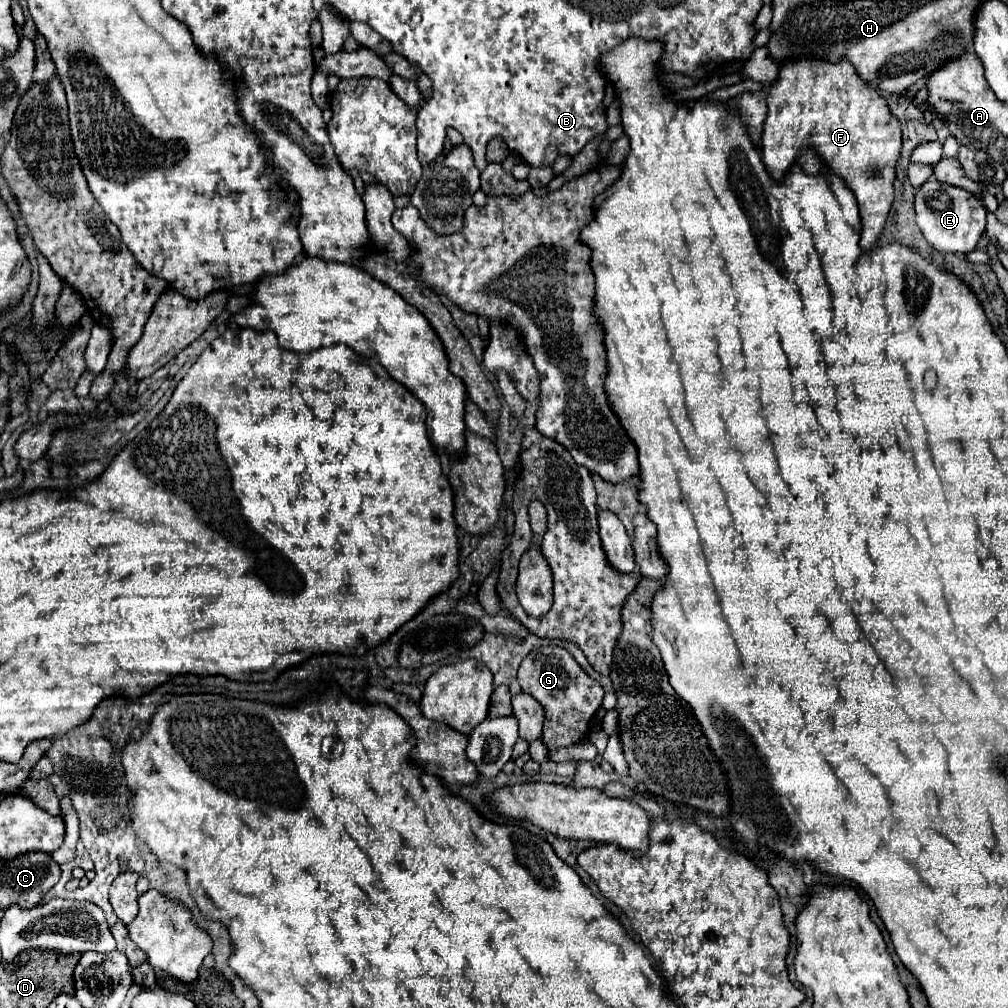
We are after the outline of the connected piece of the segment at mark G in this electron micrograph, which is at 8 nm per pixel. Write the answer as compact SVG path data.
M541 647L541 651L529 653L519 667L517 681L523 693L535 697L545 711L543 743L547 745L547 749L569 747L587 737L587 733L591 731L593 715L601 707L605 691L579 667L579 663L571 657L567 649Z

